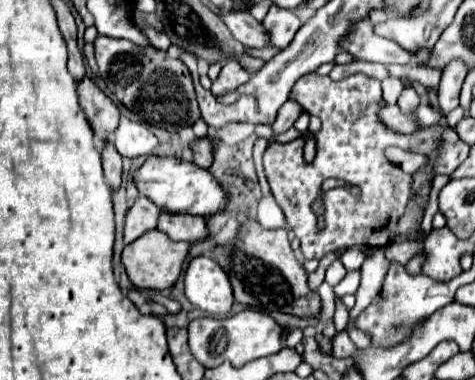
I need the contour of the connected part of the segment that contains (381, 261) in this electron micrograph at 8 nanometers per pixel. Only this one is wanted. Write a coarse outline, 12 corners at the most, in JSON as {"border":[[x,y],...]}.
{"border":[[386,247],[372,249],[362,263],[362,281],[348,327],[380,293],[390,261]]}

